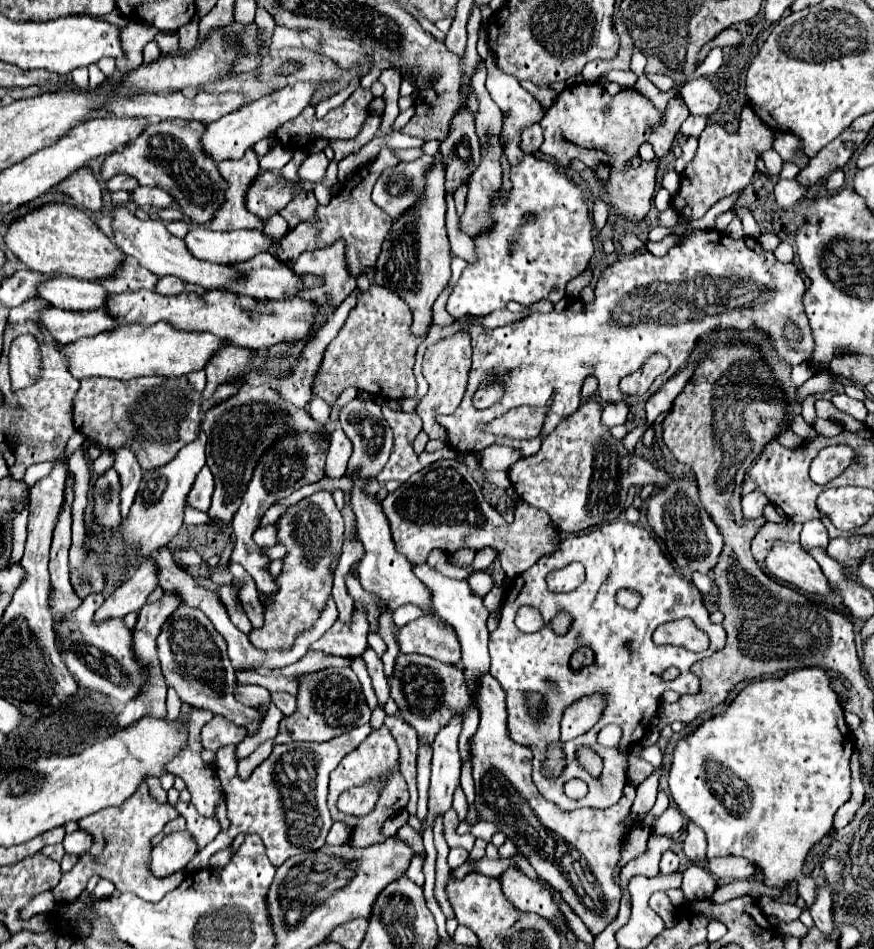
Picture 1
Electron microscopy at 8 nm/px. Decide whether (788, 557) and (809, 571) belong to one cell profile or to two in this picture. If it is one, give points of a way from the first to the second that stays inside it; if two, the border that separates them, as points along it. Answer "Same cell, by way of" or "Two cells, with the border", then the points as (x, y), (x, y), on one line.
Same cell, by way of (799, 565)

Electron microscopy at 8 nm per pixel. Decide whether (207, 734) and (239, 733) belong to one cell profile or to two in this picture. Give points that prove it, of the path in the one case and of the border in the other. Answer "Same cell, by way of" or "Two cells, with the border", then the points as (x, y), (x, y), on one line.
Same cell, by way of (223, 731), (239, 734)

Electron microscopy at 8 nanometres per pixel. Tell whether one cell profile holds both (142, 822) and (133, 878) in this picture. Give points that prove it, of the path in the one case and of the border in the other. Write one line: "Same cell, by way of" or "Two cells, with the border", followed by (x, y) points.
Same cell, by way of (127, 875)

